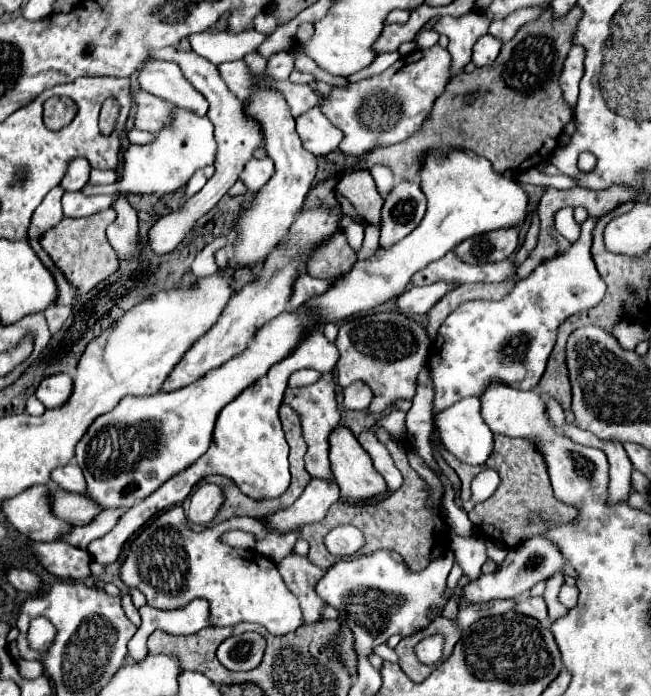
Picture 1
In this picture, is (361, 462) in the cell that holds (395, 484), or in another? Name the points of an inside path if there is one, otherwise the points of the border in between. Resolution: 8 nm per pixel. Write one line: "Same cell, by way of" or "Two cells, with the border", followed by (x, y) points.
Two cells, with the border (357, 437), (363, 449), (366, 449), (367, 453), (371, 456), (375, 469), (385, 478), (389, 493)

